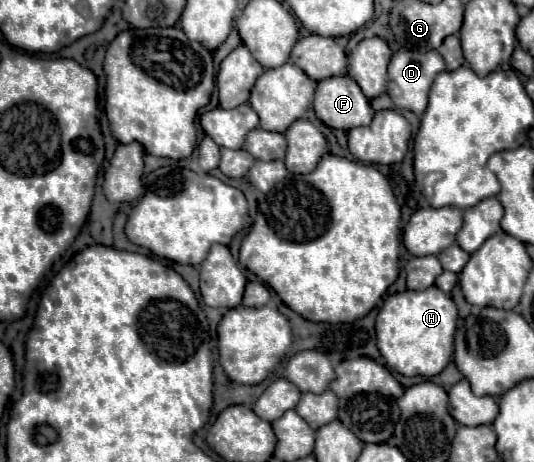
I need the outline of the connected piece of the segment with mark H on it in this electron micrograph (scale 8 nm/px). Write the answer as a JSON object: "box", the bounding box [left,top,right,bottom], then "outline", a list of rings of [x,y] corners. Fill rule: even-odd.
{"box":[375,286,457,376],"outline":[[[431,286],[427,290],[405,290],[389,296],[377,314],[375,332],[377,348],[385,360],[385,366],[403,376],[435,376],[453,356],[457,306],[455,302]]]}

